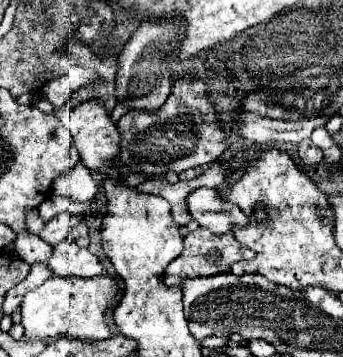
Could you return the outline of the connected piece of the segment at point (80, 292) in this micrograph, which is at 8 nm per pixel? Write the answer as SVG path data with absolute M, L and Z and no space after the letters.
M112 275L98 277L50 277L44 285L28 291L22 301L22 325L26 339L82 339L98 341L112 337L112 329L106 321L106 311L116 303L120 293L118 279Z

